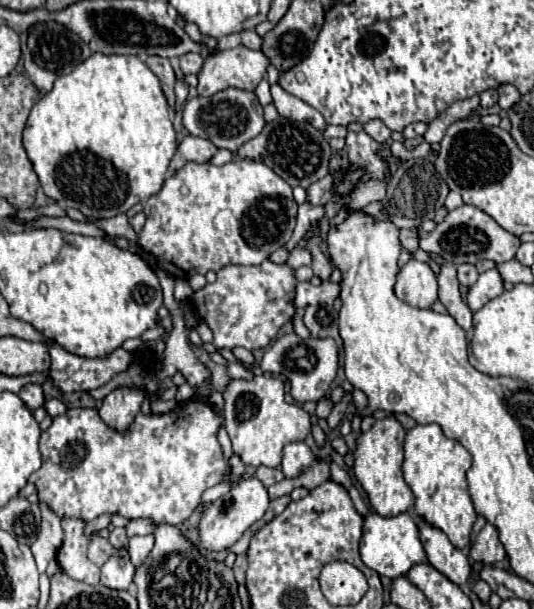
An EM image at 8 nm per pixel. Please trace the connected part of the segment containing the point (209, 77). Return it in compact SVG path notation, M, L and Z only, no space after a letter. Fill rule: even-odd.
M237 45L235 49L221 49L205 57L197 73L197 91L201 97L215 95L221 89L237 87L255 91L259 81L267 75L269 59L261 51Z

